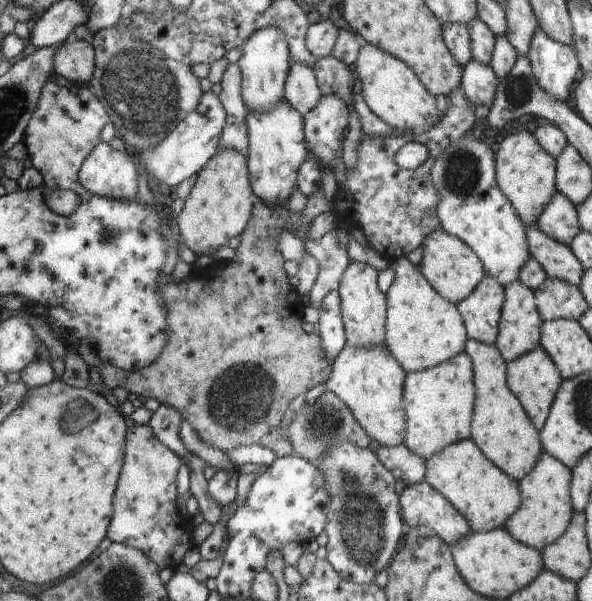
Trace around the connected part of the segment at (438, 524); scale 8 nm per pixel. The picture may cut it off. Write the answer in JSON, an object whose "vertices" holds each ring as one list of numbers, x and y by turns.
{"vertices":[[426,480,405,487,399,497,399,502,401,515,407,528,416,529,416,527,426,526,449,546,458,543,462,537,466,537,471,532,466,518,462,517,462,514,458,513,450,501,442,493,438,493]]}

